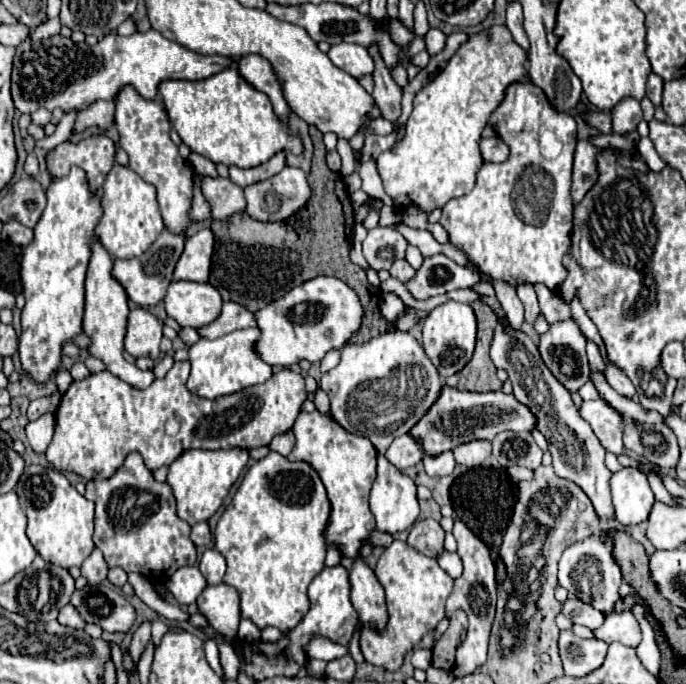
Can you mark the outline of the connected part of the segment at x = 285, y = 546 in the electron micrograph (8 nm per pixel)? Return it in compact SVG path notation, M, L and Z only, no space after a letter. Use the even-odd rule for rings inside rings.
M269 452L269 456L251 466L245 474L231 504L217 522L215 550L227 560L223 582L239 592L241 616L251 620L259 630L273 626L281 632L289 632L309 612L307 586L325 566L327 540L323 532L327 530L329 514L331 504L327 500L327 490L323 488L319 474L307 462L291 462L277 452Z

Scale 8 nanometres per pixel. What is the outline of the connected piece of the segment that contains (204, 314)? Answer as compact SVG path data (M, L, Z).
M171 282L163 302L167 314L179 326L201 328L211 324L221 312L221 296L207 282Z

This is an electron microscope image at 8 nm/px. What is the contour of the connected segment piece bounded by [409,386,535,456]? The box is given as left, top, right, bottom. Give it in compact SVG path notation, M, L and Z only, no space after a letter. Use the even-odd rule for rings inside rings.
M443 386L439 400L431 406L431 410L413 426L413 430L409 434L417 436L423 440L423 450L425 454L437 456L445 450L453 450L459 444L459 436L461 436L461 444L463 442L471 442L477 438L485 438L485 440L493 440L495 434L503 432L503 430L533 430L533 416L529 412L529 408L525 408L523 404L519 404L515 400L515 396L505 396L503 392L487 392L487 394L475 394L475 392L459 392L455 388ZM463 414L467 418L475 418L479 420L479 424L475 428L449 428L447 424L455 424L455 416Z

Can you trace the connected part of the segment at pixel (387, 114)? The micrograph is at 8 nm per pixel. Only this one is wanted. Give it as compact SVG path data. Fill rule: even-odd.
M375 48L367 50L371 56L375 56L375 90L371 92L373 104L379 108L381 118L395 122L401 116L401 86L391 78L389 68L383 64L383 60L379 60L379 52L375 52Z

